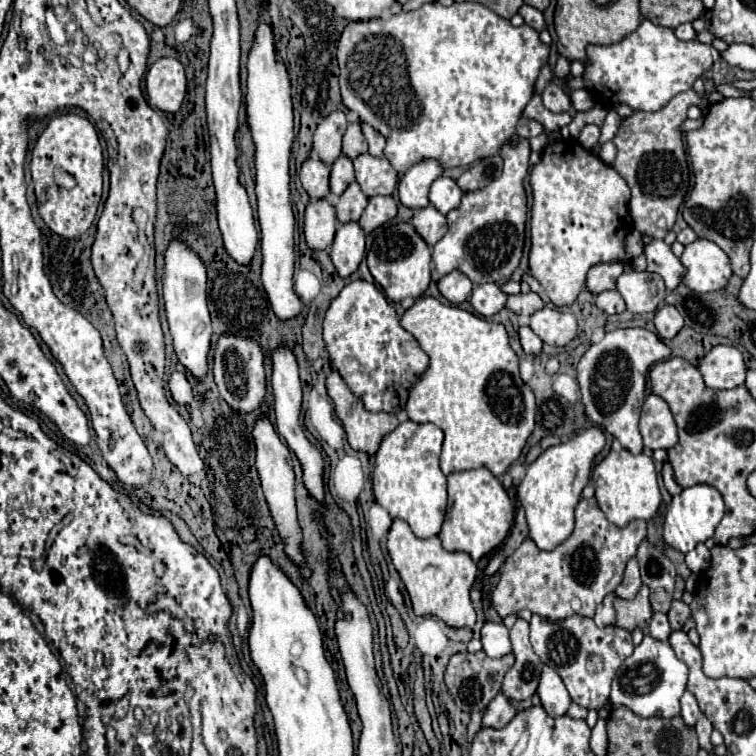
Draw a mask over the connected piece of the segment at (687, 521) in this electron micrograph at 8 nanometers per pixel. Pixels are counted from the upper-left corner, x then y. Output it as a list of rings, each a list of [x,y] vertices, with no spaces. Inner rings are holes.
[[[695,485],[695,487],[683,489],[679,495],[673,497],[673,501],[671,501],[669,509],[667,509],[667,515],[665,515],[665,523],[663,523],[665,543],[671,545],[673,549],[681,551],[681,553],[691,551],[691,547],[695,547],[697,543],[703,543],[709,537],[713,537],[715,527],[719,525],[723,513],[725,513],[723,497],[715,487]]]

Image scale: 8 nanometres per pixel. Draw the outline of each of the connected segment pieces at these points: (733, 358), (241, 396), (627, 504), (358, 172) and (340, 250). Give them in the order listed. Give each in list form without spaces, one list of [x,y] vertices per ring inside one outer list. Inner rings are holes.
[[[717,345],[703,357],[703,361],[699,363],[699,371],[707,387],[733,389],[745,383],[747,367],[739,349]]]
[[[233,335],[219,337],[217,349],[215,349],[213,373],[215,373],[217,389],[231,409],[251,413],[263,405],[265,389],[267,389],[265,365],[263,365],[263,353],[253,339],[243,339],[243,337],[233,337]]]
[[[627,449],[611,451],[593,469],[591,481],[595,485],[595,499],[599,507],[603,509],[607,519],[617,527],[625,527],[635,519],[649,521],[659,511],[662,495],[658,485],[658,474],[653,459],[643,453],[633,455]]]
[[[369,153],[359,155],[355,161],[355,177],[367,197],[391,195],[397,187],[397,171],[385,157],[373,157]]]
[[[359,223],[337,225],[337,233],[331,245],[331,259],[341,277],[349,277],[357,271],[365,255],[365,235]]]

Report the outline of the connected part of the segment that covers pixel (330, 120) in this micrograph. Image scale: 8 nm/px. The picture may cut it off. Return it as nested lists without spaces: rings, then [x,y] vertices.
[[[333,111],[317,125],[313,135],[313,151],[317,157],[331,165],[341,155],[341,137],[347,129],[347,117],[343,111]]]

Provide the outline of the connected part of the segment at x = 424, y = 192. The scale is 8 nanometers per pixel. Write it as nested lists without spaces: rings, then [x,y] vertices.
[[[425,159],[423,163],[415,163],[399,181],[399,199],[409,209],[421,209],[429,205],[429,187],[431,183],[443,175],[443,167],[437,159]]]

